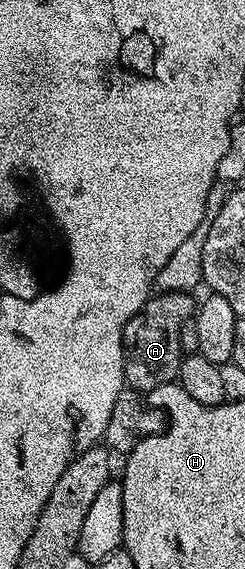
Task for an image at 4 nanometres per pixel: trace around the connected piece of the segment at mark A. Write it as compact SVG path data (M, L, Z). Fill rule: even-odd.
M191 292L165 293L163 296L153 295L134 315L134 319L130 319L130 323L126 323L126 331L124 332L124 379L127 388L137 389L142 395L150 395L154 391L154 387L173 384L179 378L180 358L182 356L180 347L182 327L187 321L193 320L198 308L197 298L194 299L192 296Z

